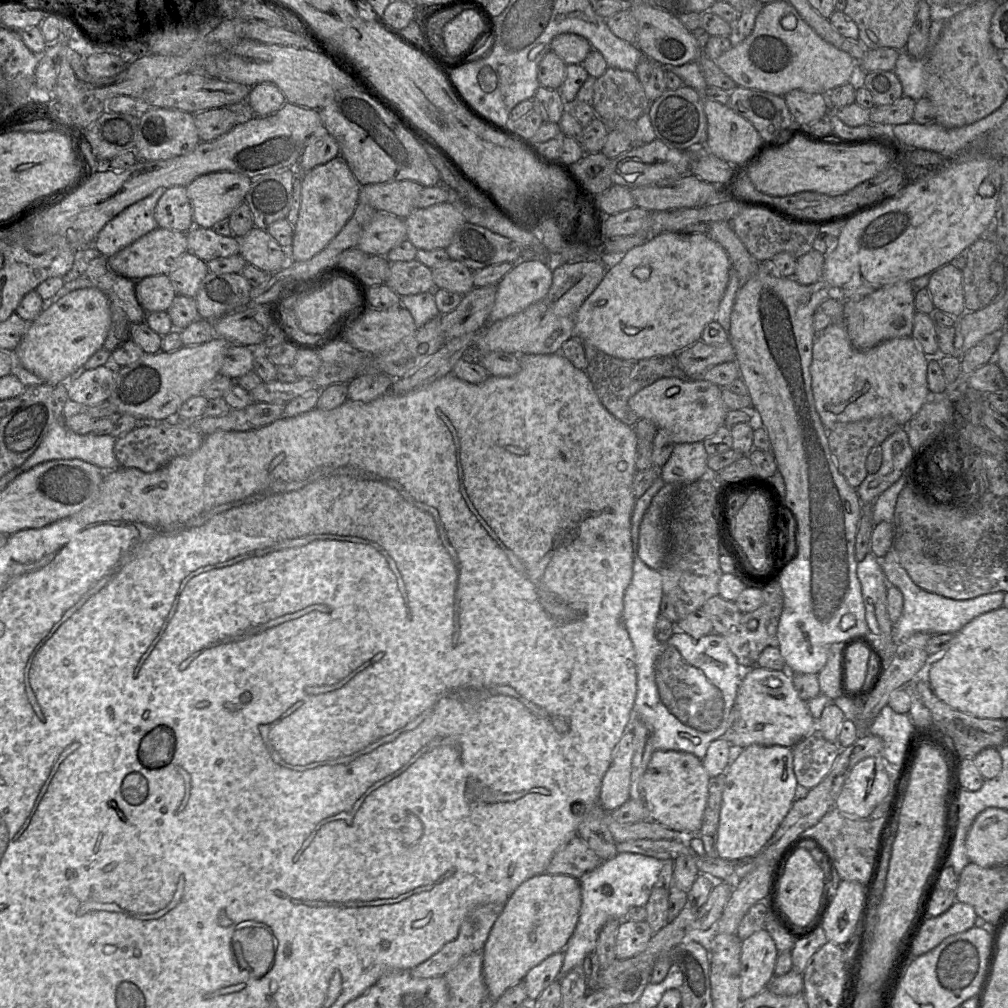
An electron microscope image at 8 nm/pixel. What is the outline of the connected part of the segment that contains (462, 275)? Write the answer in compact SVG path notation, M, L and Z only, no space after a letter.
M449 259L432 268L432 277L436 289L465 295L474 288L473 270L459 261Z

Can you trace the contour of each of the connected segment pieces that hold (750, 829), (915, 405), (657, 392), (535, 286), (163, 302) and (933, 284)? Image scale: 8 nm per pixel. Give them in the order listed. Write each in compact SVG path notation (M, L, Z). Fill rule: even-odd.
M752 744L744 749L734 749L734 760L727 768L719 817L717 852L728 860L755 856L767 844L800 794L794 773L792 748L781 745Z
M843 324L828 326L817 333L810 366L815 408L823 426L829 431L844 423L882 416L890 416L900 426L904 426L920 410L930 393L927 382L928 362L929 357L912 337L895 338L868 350L857 350L851 344Z
M663 377L633 395L628 405L639 419L648 419L664 429L674 444L703 442L724 425L729 411L722 399L722 388L709 381L684 381Z
M519 260L498 283L488 322L518 314L544 298L553 281L552 266L539 260Z
M168 275L149 276L135 282L136 298L146 313L167 312L177 296Z
M952 263L931 274L928 289L935 310L943 311L954 318L959 318L966 312L963 272Z

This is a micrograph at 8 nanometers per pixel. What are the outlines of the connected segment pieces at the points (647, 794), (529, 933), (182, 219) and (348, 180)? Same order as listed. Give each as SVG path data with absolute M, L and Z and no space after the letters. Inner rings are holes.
M655 750L643 776L644 802L652 820L683 834L699 834L708 799L710 776L702 760L692 753L676 750Z
M544 872L522 882L494 923L483 952L484 982L492 1002L549 956L567 946L580 915L580 880L571 875Z
M186 187L166 188L157 202L154 217L160 228L179 232L191 230L194 222Z
M341 155L302 173L301 187L300 210L289 249L289 259L293 261L306 261L314 257L336 237L354 214L361 188Z

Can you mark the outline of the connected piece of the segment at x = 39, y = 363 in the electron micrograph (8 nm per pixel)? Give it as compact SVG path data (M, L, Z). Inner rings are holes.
M84 288L62 295L50 304L30 323L14 350L22 366L43 379L44 383L67 383L83 370L87 360L103 347L111 323L111 314L107 296L97 288Z

